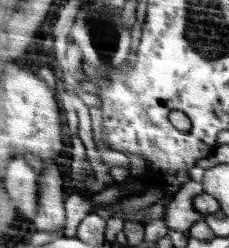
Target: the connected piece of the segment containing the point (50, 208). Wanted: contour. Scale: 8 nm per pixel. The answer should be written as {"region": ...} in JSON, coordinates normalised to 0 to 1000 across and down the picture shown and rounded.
{"region":[[[214,653],[205,690],[179,722],[179,794],[188,819],[170,827],[170,859],[144,891],[170,931],[266,931],[284,915],[284,806],[293,770],[275,754],[275,706],[253,665]]]}

